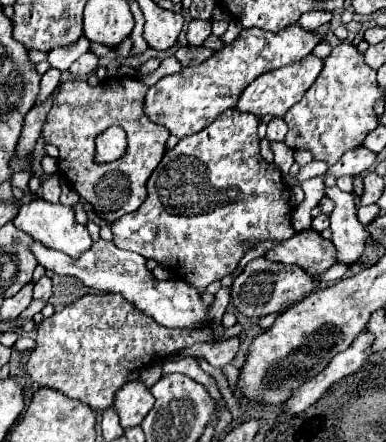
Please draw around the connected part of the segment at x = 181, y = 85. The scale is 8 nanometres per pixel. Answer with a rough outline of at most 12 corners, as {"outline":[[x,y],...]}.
{"outline":[[298,23],[244,29],[196,67],[162,77],[144,113],[186,137],[260,75],[322,39]]}

